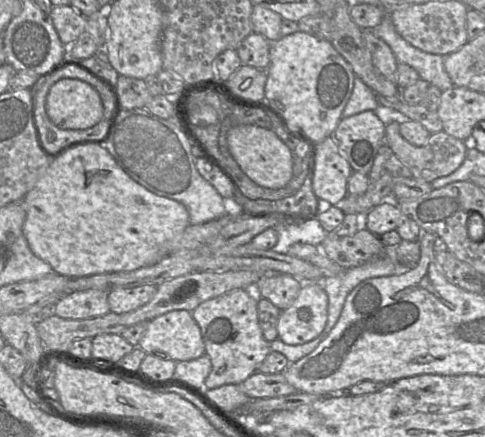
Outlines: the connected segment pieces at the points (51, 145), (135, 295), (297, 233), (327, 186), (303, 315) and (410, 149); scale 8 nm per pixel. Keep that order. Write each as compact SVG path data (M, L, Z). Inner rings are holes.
M76 67L53 70L41 76L33 93L33 117L40 145L46 153L59 154L71 145L85 139L101 139L108 132L108 119L102 119L93 127L84 130L64 130L57 127L46 112L46 98L50 88L59 80L70 78L93 79L89 74Z
M156 285L117 287L108 292L110 311L123 314L138 309L148 303L157 291Z
M317 217L304 222L279 224L274 229L278 233L278 241L272 250L280 254L287 254L294 244L320 246L327 236Z
M333 136L318 142L312 188L319 199L320 207L322 204L335 206L348 195L348 180L352 172L350 164L339 150Z
M304 283L292 304L281 311L278 339L288 345L307 343L321 334L328 318L328 296L318 283Z
M391 122L386 125L385 144L390 148L392 154L396 155L410 170L411 177L431 183L437 178L452 174L464 162L468 149L465 141L440 131L430 134L427 143L418 147L407 142L401 136L399 128L400 124L397 122Z

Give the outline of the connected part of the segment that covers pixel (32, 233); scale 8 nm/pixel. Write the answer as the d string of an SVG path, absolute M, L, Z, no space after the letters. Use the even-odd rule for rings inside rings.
M93 144L77 146L68 150L58 158L51 159L47 169L21 202L26 212L23 234L28 242L29 248L34 255L47 262L55 273L68 278L78 278L103 273L128 272L154 265L174 252L174 240L190 225L189 214L183 204L148 191L126 174L103 146Z

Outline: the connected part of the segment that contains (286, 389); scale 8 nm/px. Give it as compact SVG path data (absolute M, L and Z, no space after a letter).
M256 371L245 381L237 385L250 399L273 398L297 392L287 382L283 372L264 374Z

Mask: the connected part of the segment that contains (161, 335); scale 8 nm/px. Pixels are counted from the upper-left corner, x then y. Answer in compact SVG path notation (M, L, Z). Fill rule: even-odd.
M173 310L150 320L138 347L146 354L163 351L175 362L205 354L200 328L186 310Z

